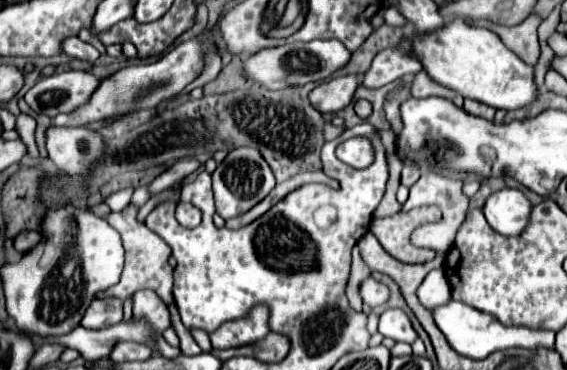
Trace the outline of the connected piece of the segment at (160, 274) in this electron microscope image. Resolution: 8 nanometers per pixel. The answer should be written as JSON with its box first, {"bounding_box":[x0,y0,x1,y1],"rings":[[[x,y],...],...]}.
{"bounding_box":[98,205,174,305],"rings":[[[128,205],[124,211],[110,213],[106,217],[106,221],[122,237],[124,251],[126,251],[126,265],[124,265],[120,281],[114,287],[110,287],[108,291],[100,293],[98,297],[118,297],[118,299],[124,301],[126,297],[134,295],[138,289],[152,289],[152,291],[156,291],[162,297],[162,301],[166,305],[170,305],[174,301],[174,297],[172,297],[172,267],[168,265],[170,247],[154,231],[150,231],[144,223],[138,223],[136,221],[136,213],[138,213],[138,209],[134,205]]]}

